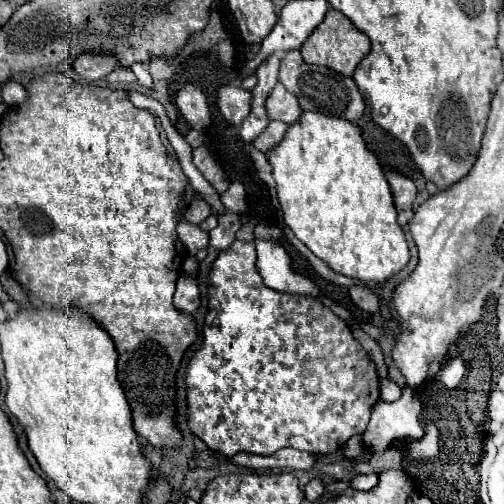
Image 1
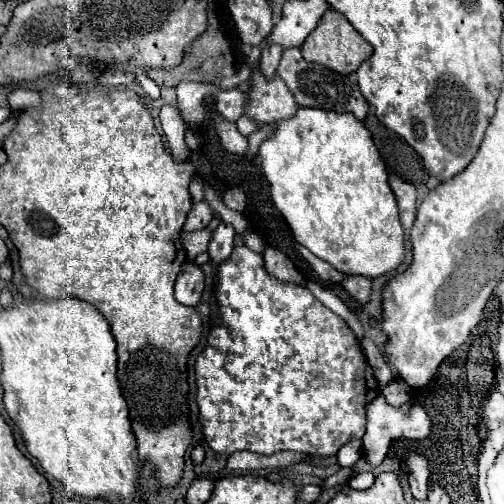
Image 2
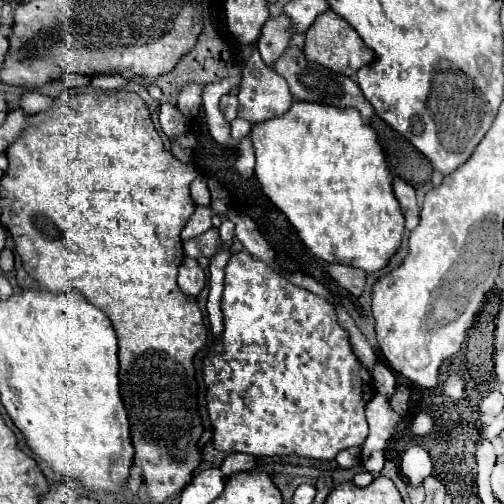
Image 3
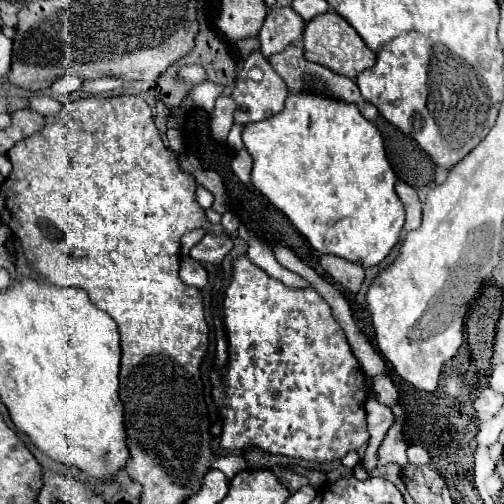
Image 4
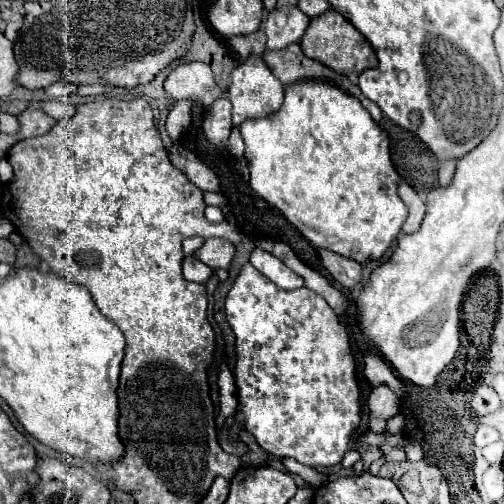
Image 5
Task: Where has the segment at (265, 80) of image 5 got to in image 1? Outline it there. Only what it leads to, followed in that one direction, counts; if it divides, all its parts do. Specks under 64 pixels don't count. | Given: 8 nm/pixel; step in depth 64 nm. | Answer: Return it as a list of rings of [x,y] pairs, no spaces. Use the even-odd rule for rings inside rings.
[[[280,82],[270,92],[270,98],[266,102],[270,120],[282,120],[286,124],[296,124],[302,116],[302,108],[298,106],[298,100],[292,92],[288,92]]]

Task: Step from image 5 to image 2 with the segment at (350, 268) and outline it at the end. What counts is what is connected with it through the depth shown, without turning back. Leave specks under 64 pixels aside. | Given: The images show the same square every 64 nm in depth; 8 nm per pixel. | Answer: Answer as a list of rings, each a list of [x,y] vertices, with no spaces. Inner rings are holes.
[[[350,276],[342,282],[342,286],[346,288],[346,292],[358,300],[360,304],[366,304],[370,300],[370,292],[372,292],[372,284],[368,278],[364,276]]]

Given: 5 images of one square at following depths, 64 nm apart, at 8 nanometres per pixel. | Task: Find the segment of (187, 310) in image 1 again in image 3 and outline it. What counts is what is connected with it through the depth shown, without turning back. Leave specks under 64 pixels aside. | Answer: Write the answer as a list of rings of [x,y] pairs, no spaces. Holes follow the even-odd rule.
[[[184,258],[180,266],[180,274],[178,274],[180,292],[196,298],[200,290],[204,288],[204,284],[206,284],[206,276],[204,276],[204,270],[198,266],[198,262],[192,258]]]

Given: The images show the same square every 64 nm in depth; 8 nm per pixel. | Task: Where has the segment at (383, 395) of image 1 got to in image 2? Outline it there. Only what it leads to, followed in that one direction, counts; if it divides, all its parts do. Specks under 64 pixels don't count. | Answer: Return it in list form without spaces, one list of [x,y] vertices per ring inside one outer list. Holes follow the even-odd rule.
[[[394,379],[381,393],[392,406],[402,406],[411,399],[411,389],[403,380]]]

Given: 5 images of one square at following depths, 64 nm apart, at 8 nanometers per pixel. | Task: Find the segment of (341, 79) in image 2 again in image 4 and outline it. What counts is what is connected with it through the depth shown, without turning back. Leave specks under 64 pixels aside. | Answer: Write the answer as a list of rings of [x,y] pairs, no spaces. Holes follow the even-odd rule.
[[[288,46],[284,52],[270,56],[270,64],[272,64],[272,68],[284,78],[284,82],[286,82],[286,86],[288,86],[290,92],[294,92],[294,94],[296,94],[296,92],[310,92],[310,94],[328,96],[328,98],[334,98],[334,100],[340,100],[340,102],[350,102],[350,104],[356,104],[356,106],[358,106],[360,114],[362,114],[366,120],[374,122],[374,120],[378,118],[376,106],[368,104],[368,100],[362,98],[362,94],[360,94],[360,90],[358,90],[358,86],[356,86],[354,80],[350,80],[350,78],[346,78],[346,76],[340,76],[340,74],[336,74],[336,72],[328,70],[326,66],[320,66],[320,64],[316,64],[316,62],[308,62],[308,60],[304,58],[302,48]]]

